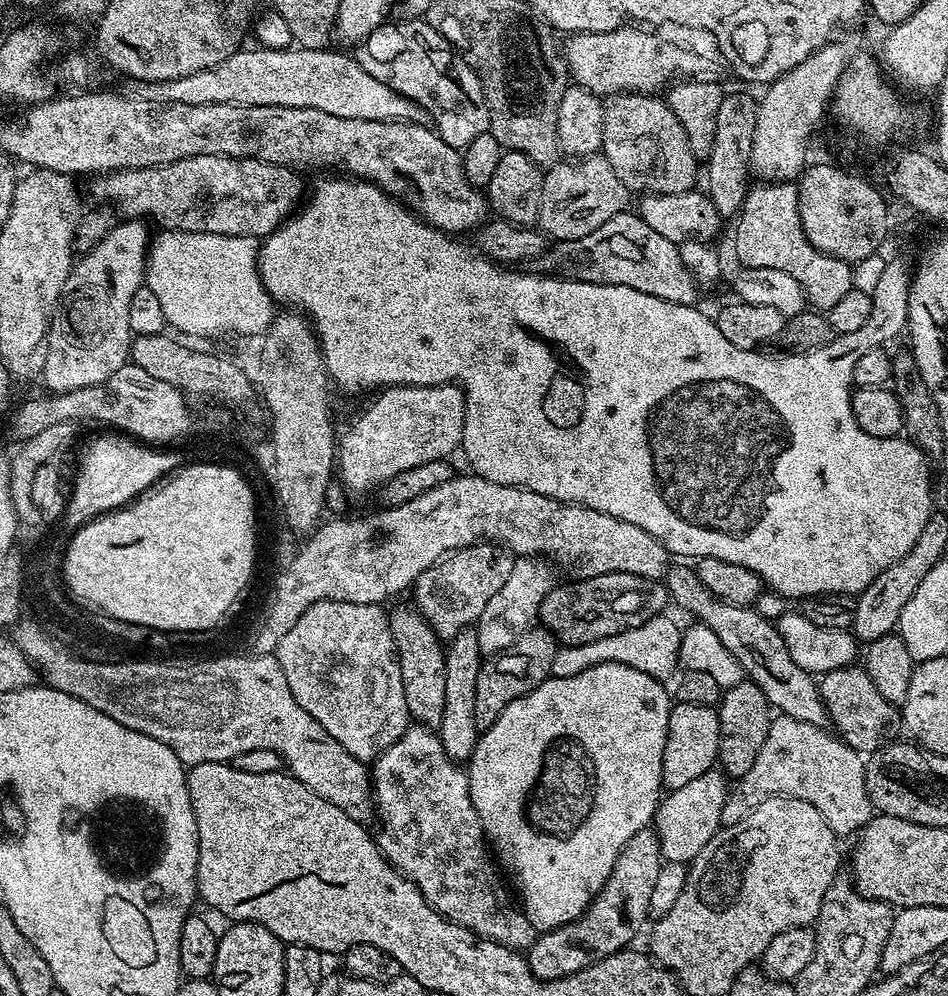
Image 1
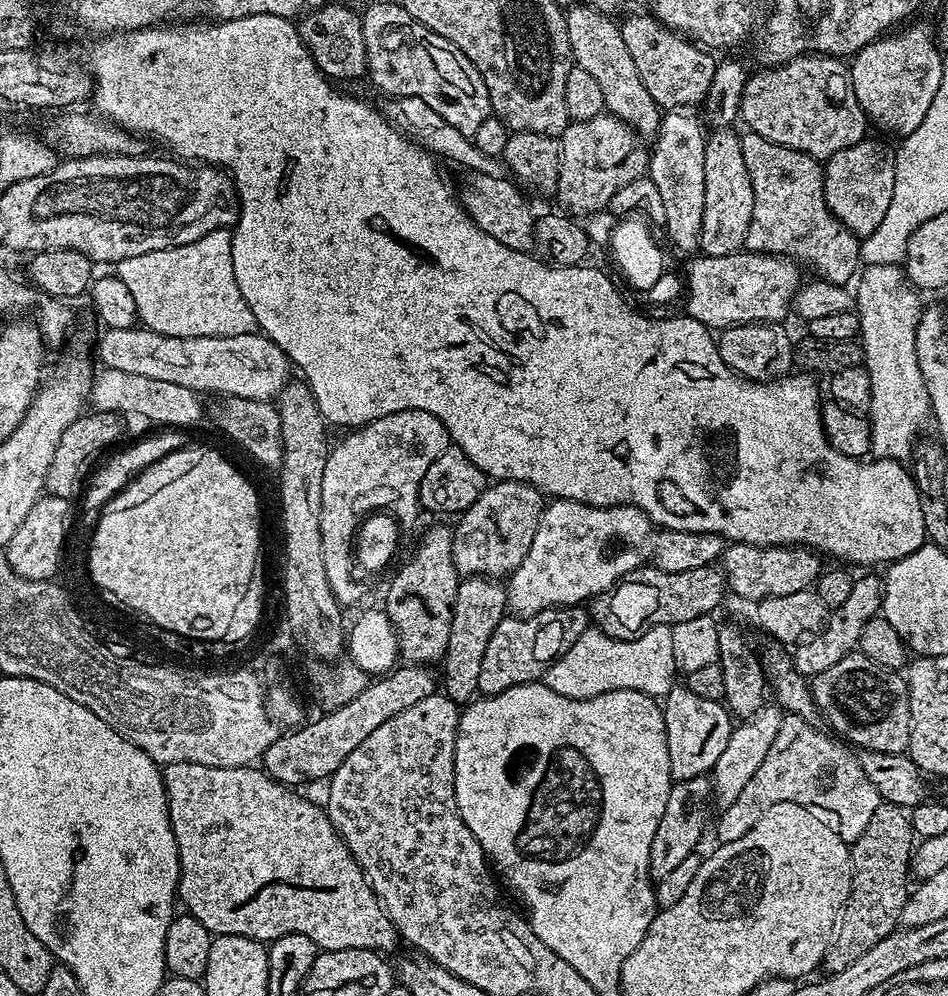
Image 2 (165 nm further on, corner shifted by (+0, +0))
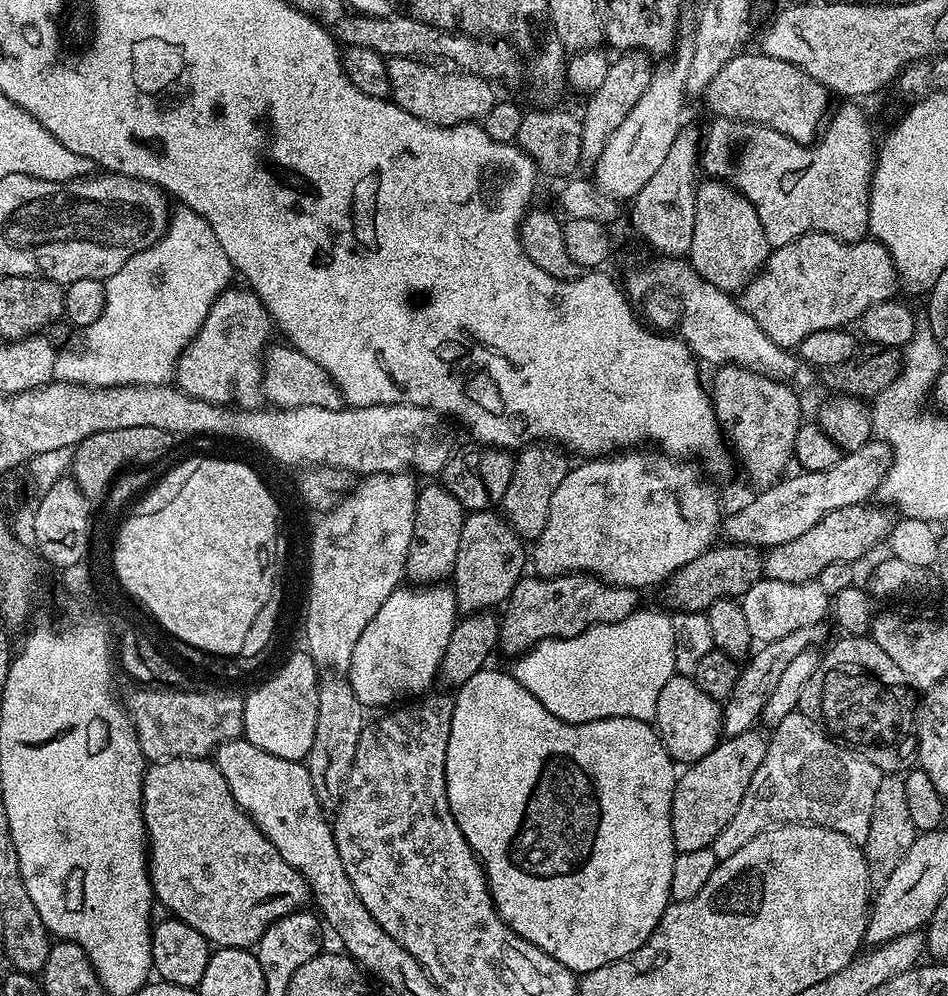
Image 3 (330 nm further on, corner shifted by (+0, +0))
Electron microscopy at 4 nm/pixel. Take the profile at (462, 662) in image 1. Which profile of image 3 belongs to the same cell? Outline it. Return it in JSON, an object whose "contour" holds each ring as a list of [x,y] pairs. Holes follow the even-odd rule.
{"contour":[[[499,511],[468,512],[465,515],[462,538],[458,541],[458,558],[454,558],[454,570],[450,577],[450,584],[455,591],[457,606],[461,613],[496,610],[507,601],[514,586],[526,572],[526,548],[524,552],[524,547],[526,547],[525,541]]]}

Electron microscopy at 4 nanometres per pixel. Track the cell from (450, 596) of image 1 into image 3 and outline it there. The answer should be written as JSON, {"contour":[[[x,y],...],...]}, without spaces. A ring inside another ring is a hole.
{"contour":[[[536,442],[519,449],[515,457],[514,478],[510,478],[502,512],[508,523],[525,541],[535,541],[536,537],[542,534],[542,530],[546,530],[546,518],[550,518],[550,498],[554,498],[554,490],[558,490],[558,485],[562,478],[566,478],[570,467],[567,458],[569,459],[559,447],[548,442]]]}

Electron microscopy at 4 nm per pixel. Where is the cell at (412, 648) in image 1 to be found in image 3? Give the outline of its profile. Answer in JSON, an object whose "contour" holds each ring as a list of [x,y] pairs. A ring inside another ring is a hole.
{"contour":[[[428,482],[416,493],[416,513],[414,514],[414,534],[410,538],[410,550],[408,551],[407,579],[417,580],[417,585],[435,585],[444,582],[451,577],[454,570],[454,558],[458,558],[458,541],[462,538],[462,526],[466,509],[460,505],[458,498],[450,494],[444,485],[439,482]]]}

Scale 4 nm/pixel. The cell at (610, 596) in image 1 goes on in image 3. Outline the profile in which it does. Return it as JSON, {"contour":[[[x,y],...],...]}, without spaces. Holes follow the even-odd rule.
{"contour":[[[731,542],[721,543],[719,546],[713,546],[708,551],[703,552],[694,562],[690,562],[673,574],[672,579],[667,581],[668,600],[673,604],[673,609],[682,612],[703,612],[707,613],[708,607],[719,600],[730,600],[739,598],[754,586],[764,576],[764,556],[761,549],[751,548],[749,544],[734,544]]]}

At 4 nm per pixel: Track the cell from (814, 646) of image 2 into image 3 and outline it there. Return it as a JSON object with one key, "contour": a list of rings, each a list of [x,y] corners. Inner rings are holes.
{"contour":[[[818,623],[814,626],[806,626],[802,630],[794,630],[794,634],[786,634],[786,638],[778,638],[769,644],[760,644],[747,657],[746,663],[740,669],[738,682],[734,682],[734,690],[722,704],[724,713],[722,732],[725,737],[751,732],[757,727],[770,690],[774,690],[775,684],[782,679],[782,670],[786,670],[786,666],[790,666],[790,662],[794,662],[794,658],[798,658],[798,654],[820,646],[816,644],[822,643],[828,636],[824,627],[823,623]]]}

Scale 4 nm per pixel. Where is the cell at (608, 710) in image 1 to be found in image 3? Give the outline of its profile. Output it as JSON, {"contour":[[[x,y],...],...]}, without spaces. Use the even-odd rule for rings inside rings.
{"contour":[[[485,666],[454,692],[450,742],[446,746],[446,794],[450,810],[458,822],[458,830],[462,830],[472,853],[480,861],[496,913],[510,926],[510,930],[526,938],[526,942],[538,946],[538,950],[550,954],[550,958],[562,962],[562,966],[572,972],[593,972],[598,970],[598,966],[626,958],[626,954],[638,950],[638,946],[646,943],[672,900],[670,877],[674,874],[674,862],[678,853],[674,846],[670,818],[678,768],[660,741],[660,733],[649,721],[606,718],[581,724],[562,722],[562,718],[554,718],[554,714],[550,714],[550,710],[546,710],[546,706],[542,706],[542,702],[538,702],[538,698],[534,698],[526,686],[522,686],[522,682],[514,679],[511,671],[499,672],[492,667]]]}

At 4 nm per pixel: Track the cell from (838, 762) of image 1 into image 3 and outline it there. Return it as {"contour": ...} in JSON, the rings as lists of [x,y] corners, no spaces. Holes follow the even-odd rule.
{"contour":[[[799,710],[786,714],[771,729],[766,758],[754,770],[734,818],[726,830],[714,838],[711,849],[717,861],[738,854],[750,838],[778,824],[817,824],[829,828],[854,843],[863,845],[870,834],[870,814],[874,814],[874,794],[882,773],[874,762],[866,762],[857,752],[832,739]]]}

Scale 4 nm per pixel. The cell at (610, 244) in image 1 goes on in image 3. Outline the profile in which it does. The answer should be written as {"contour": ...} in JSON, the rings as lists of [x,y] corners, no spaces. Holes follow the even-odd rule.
{"contour":[[[807,232],[806,235],[769,251],[768,261],[744,287],[738,303],[757,320],[758,326],[773,342],[792,350],[802,342],[802,338],[818,330],[834,330],[852,326],[855,320],[856,323],[863,321],[864,315],[875,304],[891,300],[897,295],[896,284],[898,285],[898,277],[892,255],[877,240],[865,238],[848,244],[825,232]]]}

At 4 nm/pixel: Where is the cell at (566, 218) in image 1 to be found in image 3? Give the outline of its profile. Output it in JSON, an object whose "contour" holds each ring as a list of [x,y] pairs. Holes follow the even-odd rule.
{"contour":[[[628,50],[617,55],[612,60],[610,70],[606,70],[606,79],[597,92],[587,97],[588,105],[582,111],[582,138],[580,139],[580,158],[584,162],[595,162],[602,154],[607,140],[618,126],[622,125],[623,119],[630,114],[631,108],[642,94],[645,93],[654,67],[653,57],[639,50]]]}

